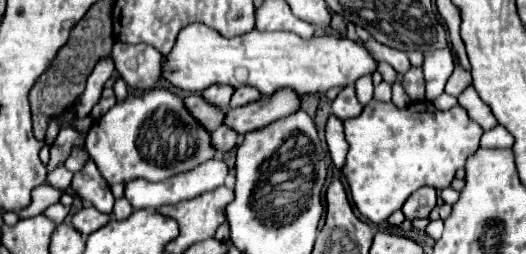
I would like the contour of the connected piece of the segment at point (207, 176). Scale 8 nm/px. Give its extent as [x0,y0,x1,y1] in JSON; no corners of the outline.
[126,158,228,210]

